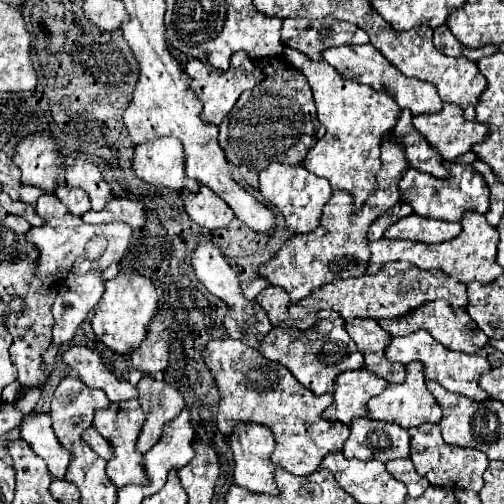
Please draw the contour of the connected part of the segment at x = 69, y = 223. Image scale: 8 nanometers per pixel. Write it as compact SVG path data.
M41 195L35 207L41 211L45 225L31 227L27 231L27 241L39 249L35 271L39 277L65 279L67 273L83 275L89 271L105 271L111 263L117 263L129 247L131 227L125 223L87 225L81 221L81 217L73 217L55 195Z

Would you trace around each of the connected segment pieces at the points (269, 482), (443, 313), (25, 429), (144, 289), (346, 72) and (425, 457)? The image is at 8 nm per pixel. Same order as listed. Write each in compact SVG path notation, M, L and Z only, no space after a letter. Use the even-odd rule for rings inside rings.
M237 423L233 427L233 433L229 435L229 447L233 451L233 477L235 483L253 491L253 493L269 493L269 495L277 495L277 487L273 481L273 471L275 465L269 459L269 453L273 451L273 433L269 431L269 427L261 425L261 423Z
M435 299L433 303L423 303L421 307L417 307L417 311L409 311L409 315L401 315L401 319L381 319L377 323L381 325L381 329L385 329L391 335L409 335L417 329L425 329L433 335L435 341L439 341L447 349L469 353L469 355L477 353L479 349L483 349L487 345L487 335L477 327L477 323L473 323L473 319L467 315L467 311L449 307L449 303L445 303L445 299Z
M31 411L29 415L25 415L25 421L19 427L21 439L29 443L29 447L47 463L47 469L57 477L63 479L67 465L69 465L69 451L65 451L53 429L51 429L51 419L49 413L37 413Z
M119 273L115 279L105 283L105 293L101 303L91 317L93 331L99 341L103 341L113 353L127 355L141 345L147 335L147 327L157 311L157 291L155 285L137 273Z
M367 43L367 45L339 45L339 47L325 49L323 61L327 61L345 79L353 79L353 81L369 85L377 91L385 91L391 99L397 101L397 105L401 109L409 109L413 115L437 113L443 107L443 101L441 101L437 89L433 87L433 83L425 83L425 81L403 75L371 43Z
M425 423L417 427L411 435L411 461L417 467L417 473L423 475L431 485L445 489L471 489L479 491L483 487L483 471L487 469L487 455L483 451L473 451L465 447L447 445L441 437L439 425Z

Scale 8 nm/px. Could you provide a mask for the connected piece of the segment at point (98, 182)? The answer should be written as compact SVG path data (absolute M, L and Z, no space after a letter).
M75 159L73 165L67 167L67 187L81 187L89 195L91 209L95 211L103 209L113 197L109 185L101 177L99 167L83 159Z

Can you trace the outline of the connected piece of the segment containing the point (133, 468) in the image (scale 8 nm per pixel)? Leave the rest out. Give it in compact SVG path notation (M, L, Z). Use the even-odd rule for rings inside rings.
M127 399L127 401L121 401L121 403L109 403L107 409L101 409L101 411L95 413L93 427L113 447L113 459L107 461L107 475L117 487L125 487L129 483L135 483L135 485L147 485L149 483L147 477L145 477L145 471L143 471L143 455L135 449L143 421L145 421L145 413L141 411L137 399Z

